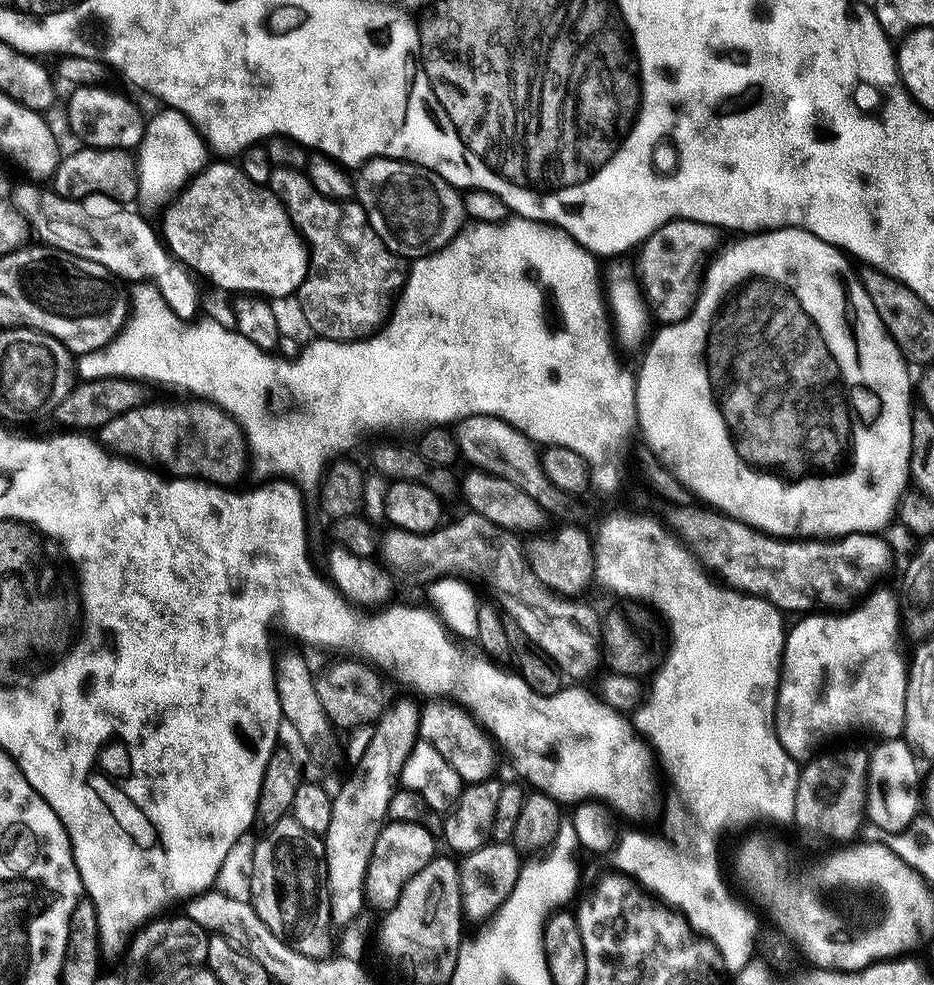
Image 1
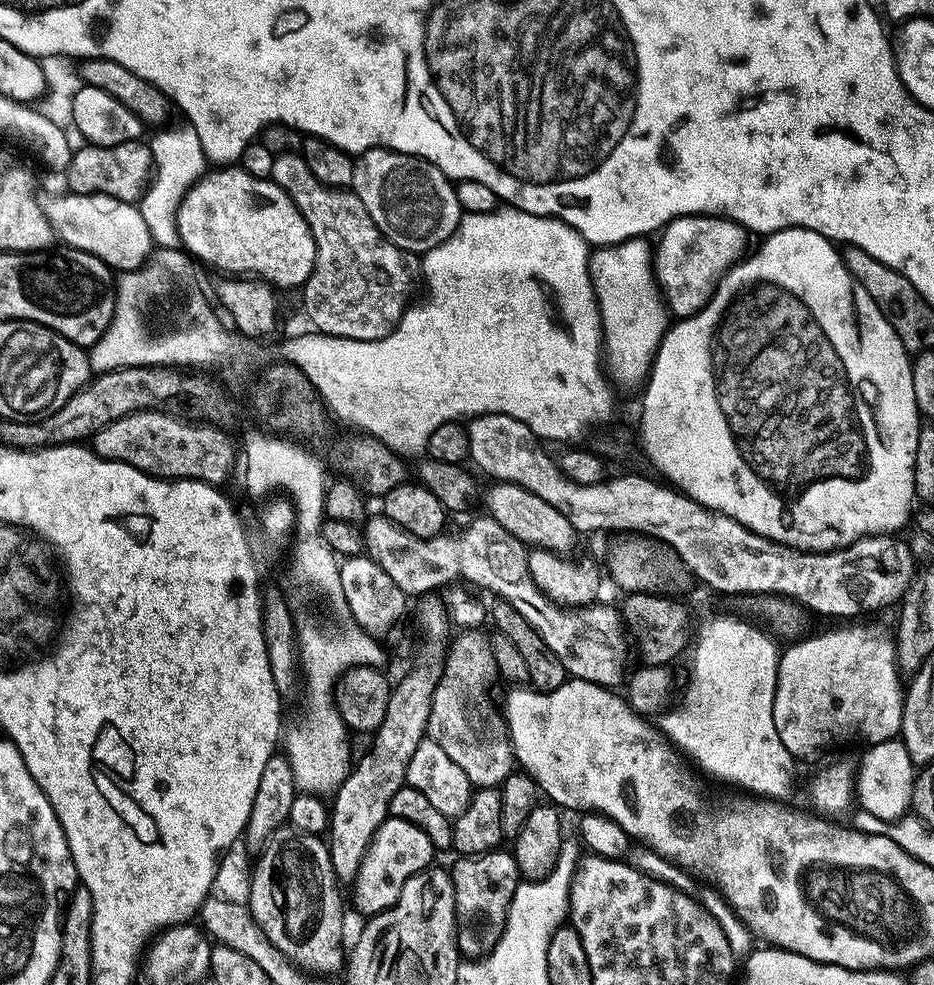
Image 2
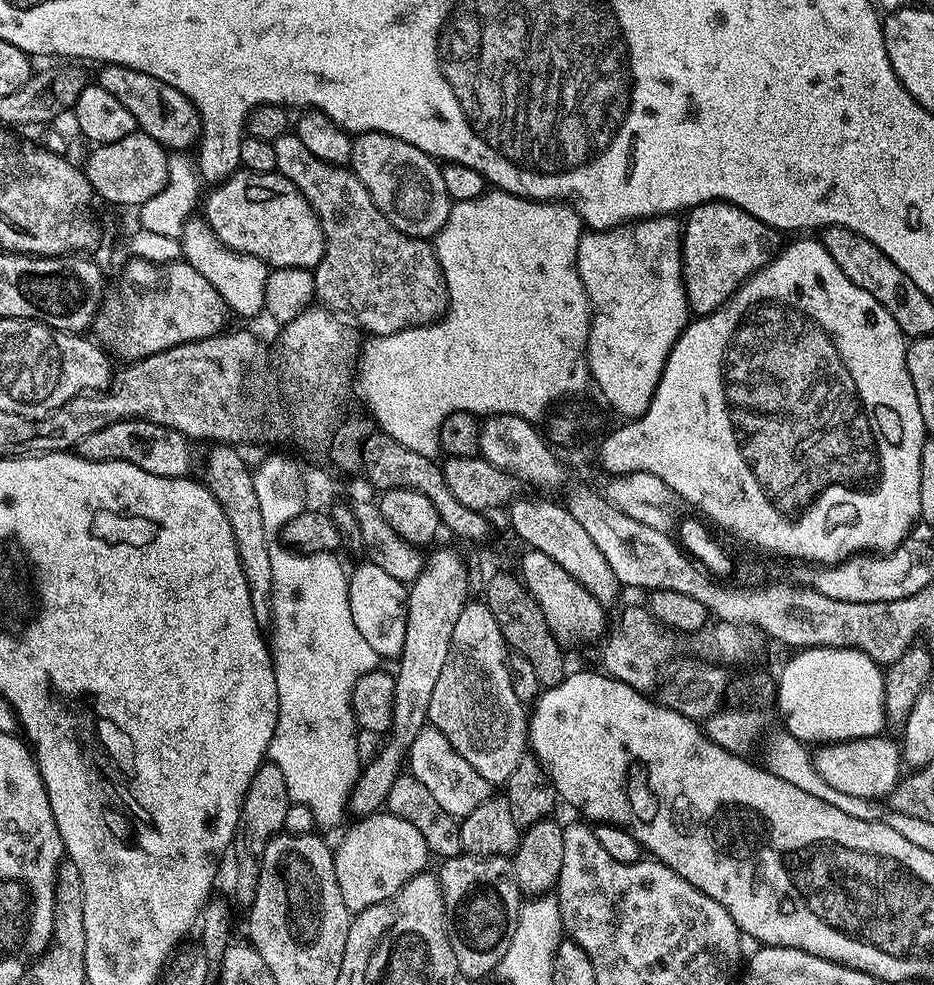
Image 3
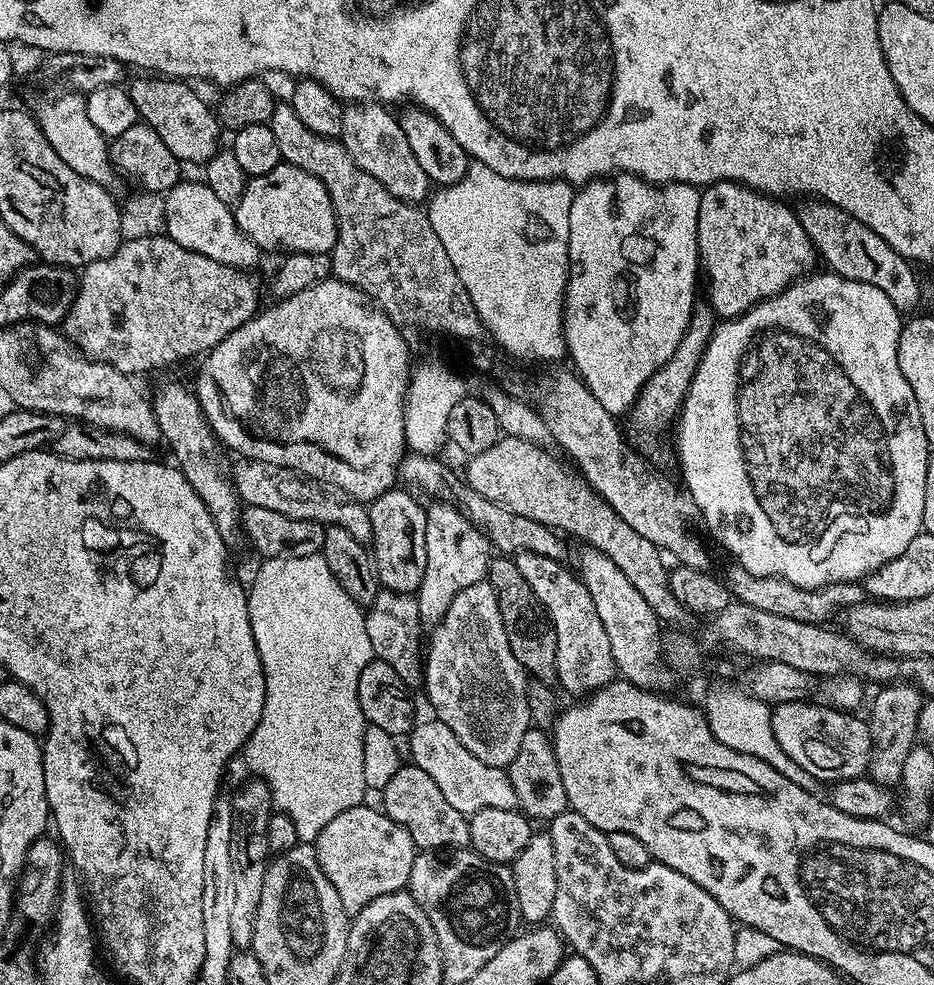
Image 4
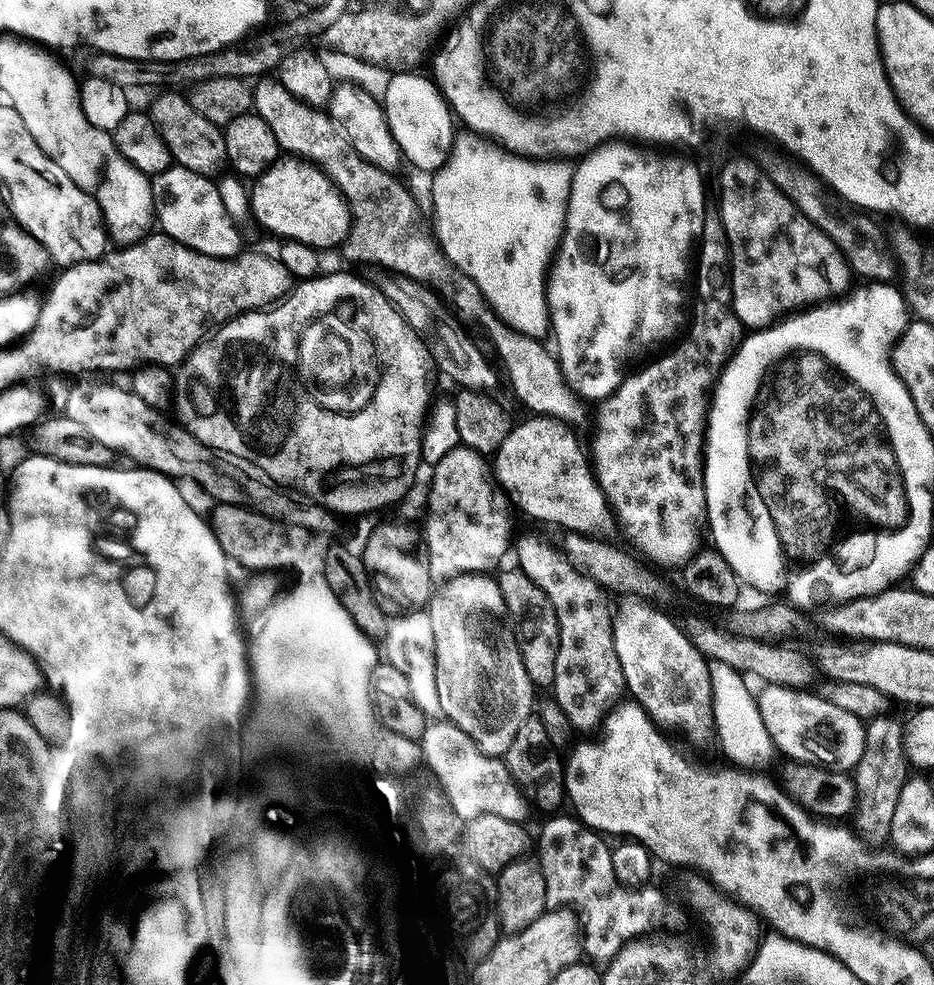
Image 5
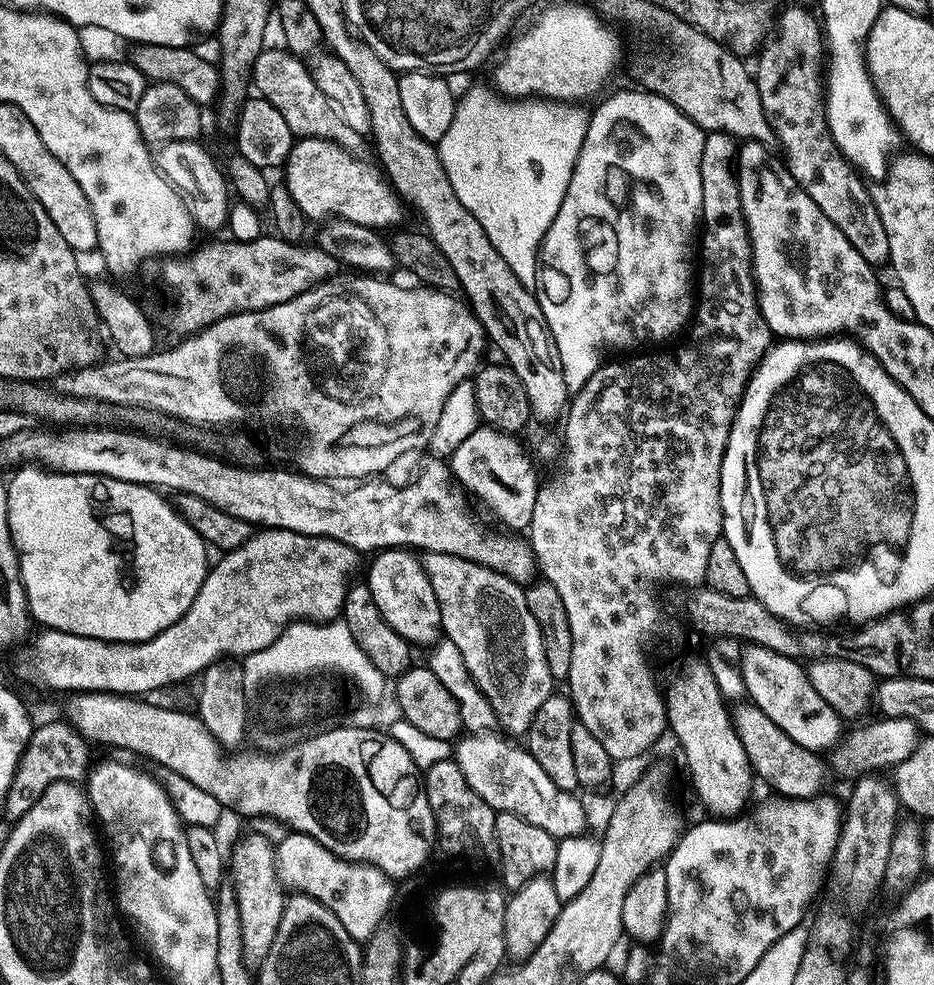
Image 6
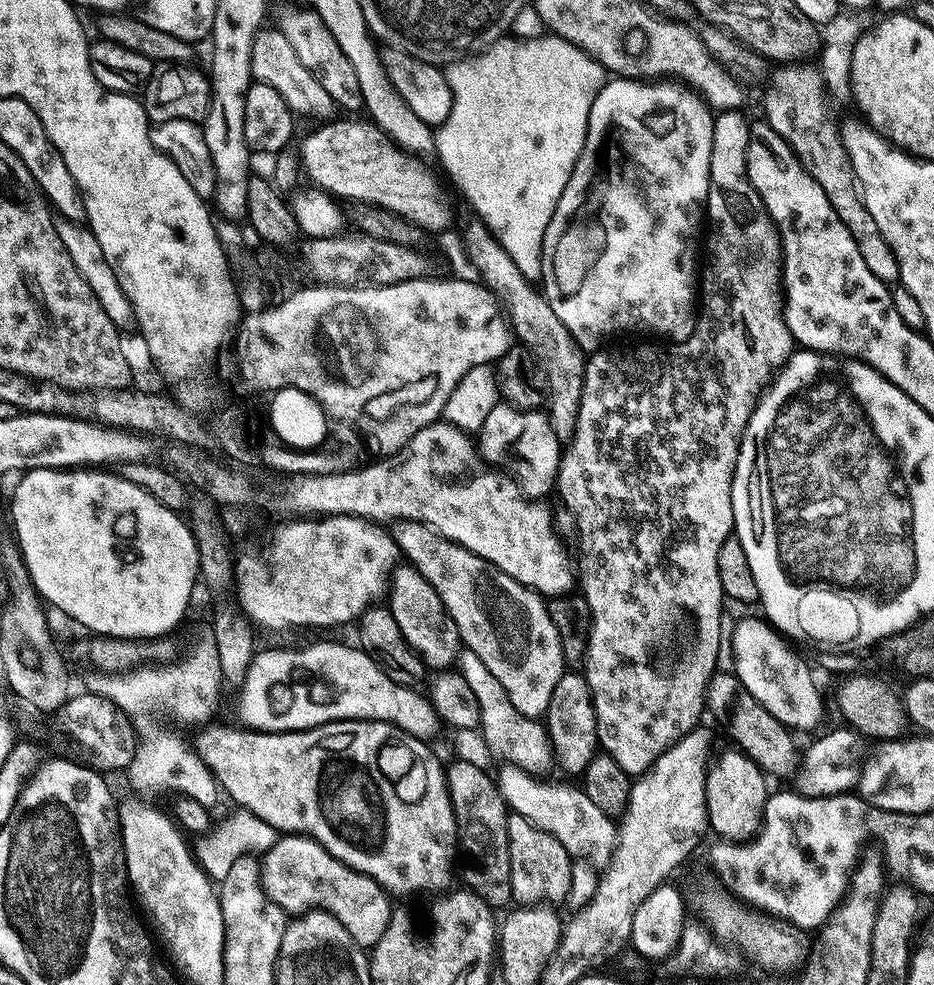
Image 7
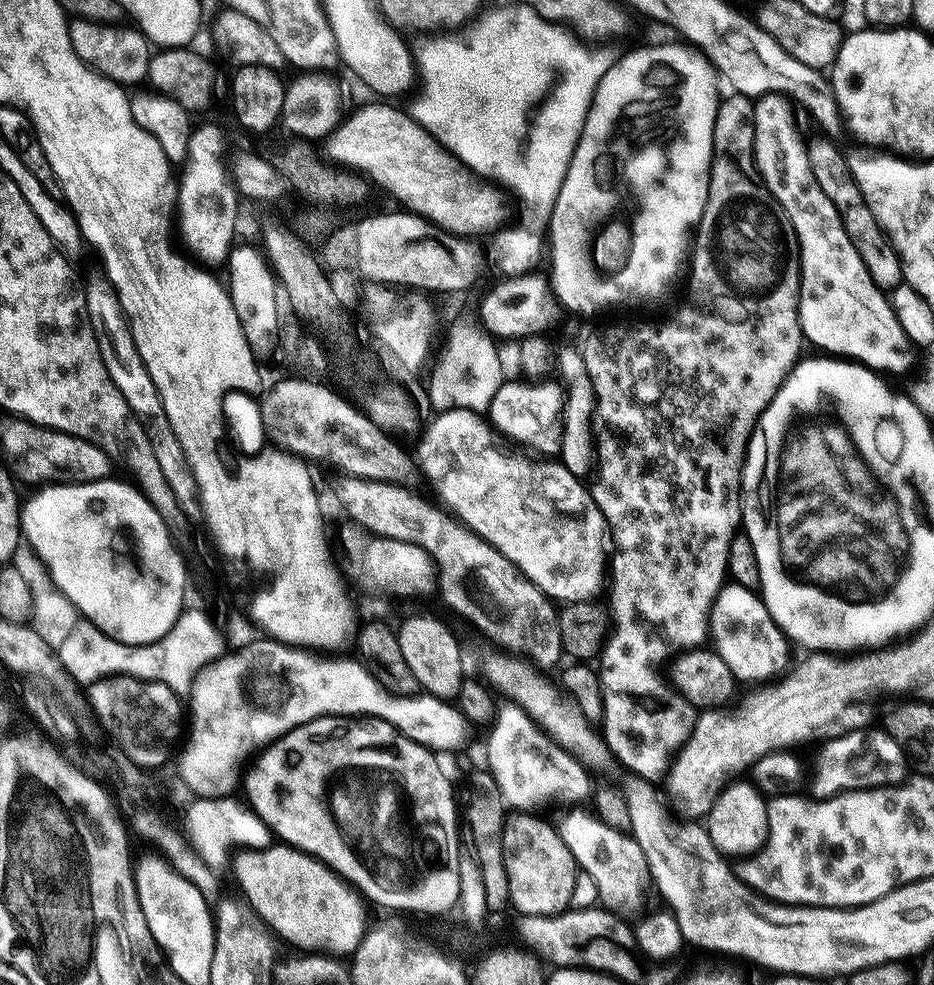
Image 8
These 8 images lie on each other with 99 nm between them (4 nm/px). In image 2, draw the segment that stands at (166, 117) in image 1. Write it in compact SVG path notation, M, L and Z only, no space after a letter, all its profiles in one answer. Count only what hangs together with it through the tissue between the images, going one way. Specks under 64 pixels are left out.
M191 126L183 127L165 127L160 130L165 130L165 132L158 133L153 140L150 140L154 175L144 195L140 197L138 207L156 248L179 249L181 247L178 222L176 221L176 217L180 215L180 204L190 189L200 181L200 177L205 175L210 164L204 157L202 142L198 138L198 134Z

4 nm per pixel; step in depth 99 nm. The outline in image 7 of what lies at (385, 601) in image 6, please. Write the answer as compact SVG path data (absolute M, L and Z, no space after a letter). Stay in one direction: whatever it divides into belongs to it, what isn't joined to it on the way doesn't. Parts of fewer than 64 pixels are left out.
M407 562L393 568L390 587L386 592L386 606L392 611L394 622L398 622L405 645L419 657L422 664L431 670L448 670L457 663L462 648L458 630L444 611L434 586L420 576L418 569Z

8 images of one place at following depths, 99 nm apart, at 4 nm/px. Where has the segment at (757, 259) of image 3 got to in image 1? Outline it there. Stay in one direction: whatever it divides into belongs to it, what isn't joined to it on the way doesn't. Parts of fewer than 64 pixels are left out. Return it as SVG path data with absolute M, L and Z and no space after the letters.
M672 220L647 236L643 244L639 245L640 257L636 260L634 276L653 321L660 320L661 325L677 324L691 314L696 304L698 277L710 253L717 247L716 236L717 229L711 224L693 220Z

